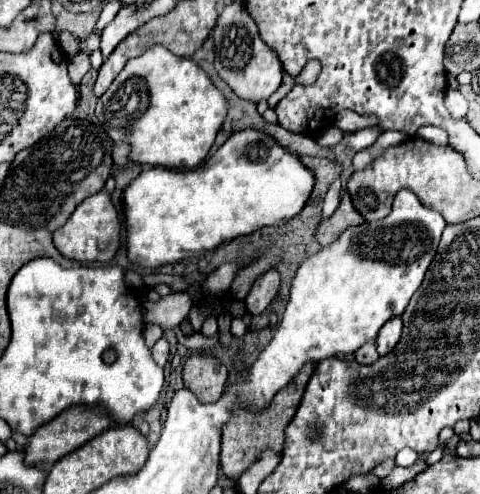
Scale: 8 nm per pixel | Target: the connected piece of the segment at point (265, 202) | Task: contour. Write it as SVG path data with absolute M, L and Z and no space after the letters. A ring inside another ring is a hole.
M247 128L241 132L235 132L229 136L229 140L205 162L205 166L199 166L195 170L167 170L167 168L145 168L123 192L123 200L125 200L125 218L127 218L127 250L129 250L129 260L143 266L143 268L159 268L163 264L173 264L173 262L181 262L185 258L189 258L191 254L199 254L199 252L207 252L207 250L215 250L219 244L229 242L237 236L247 236L263 226L281 226L287 220L291 220L293 216L297 216L303 206L307 204L307 198L311 196L311 190L315 186L315 176L311 174L309 168L305 168L305 164L301 162L299 154L291 154L291 150L283 150L283 146L275 144L275 138L271 138L265 132Z

